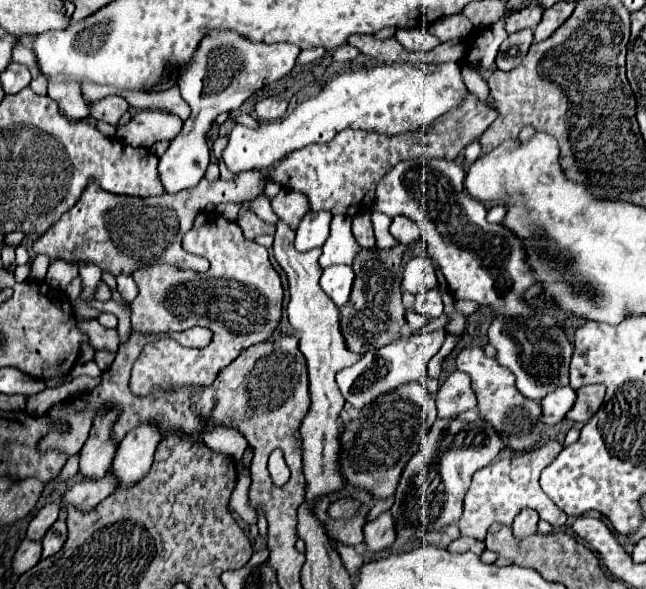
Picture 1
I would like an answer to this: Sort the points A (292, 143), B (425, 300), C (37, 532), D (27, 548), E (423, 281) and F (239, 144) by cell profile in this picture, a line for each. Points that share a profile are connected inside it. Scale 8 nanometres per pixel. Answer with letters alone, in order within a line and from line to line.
A F
B
C
D
E

